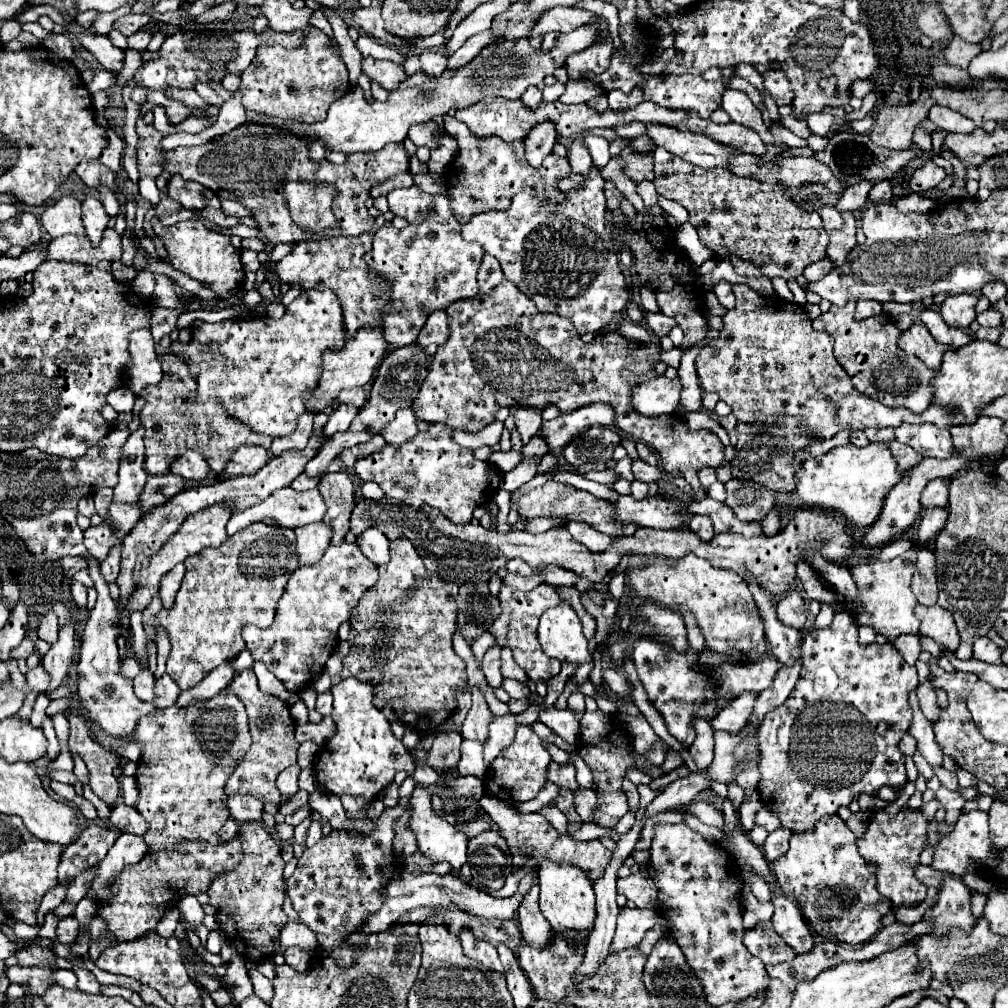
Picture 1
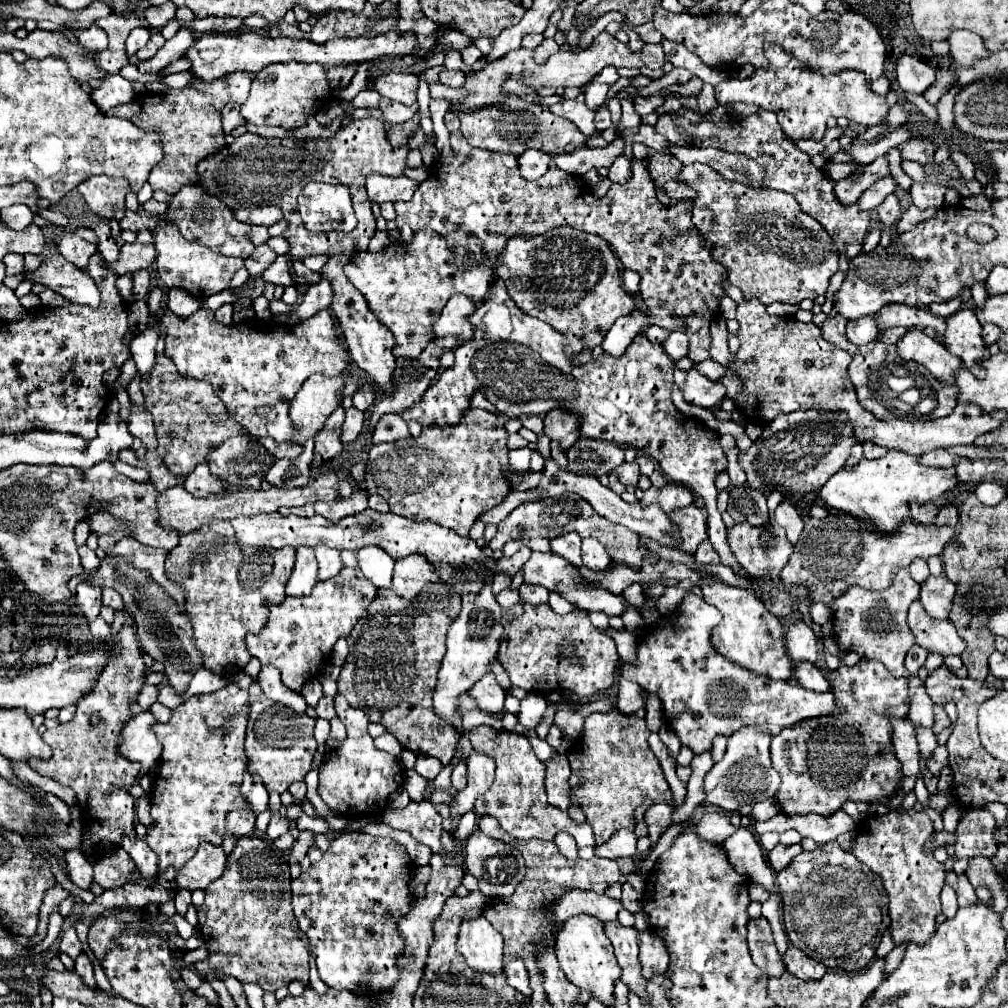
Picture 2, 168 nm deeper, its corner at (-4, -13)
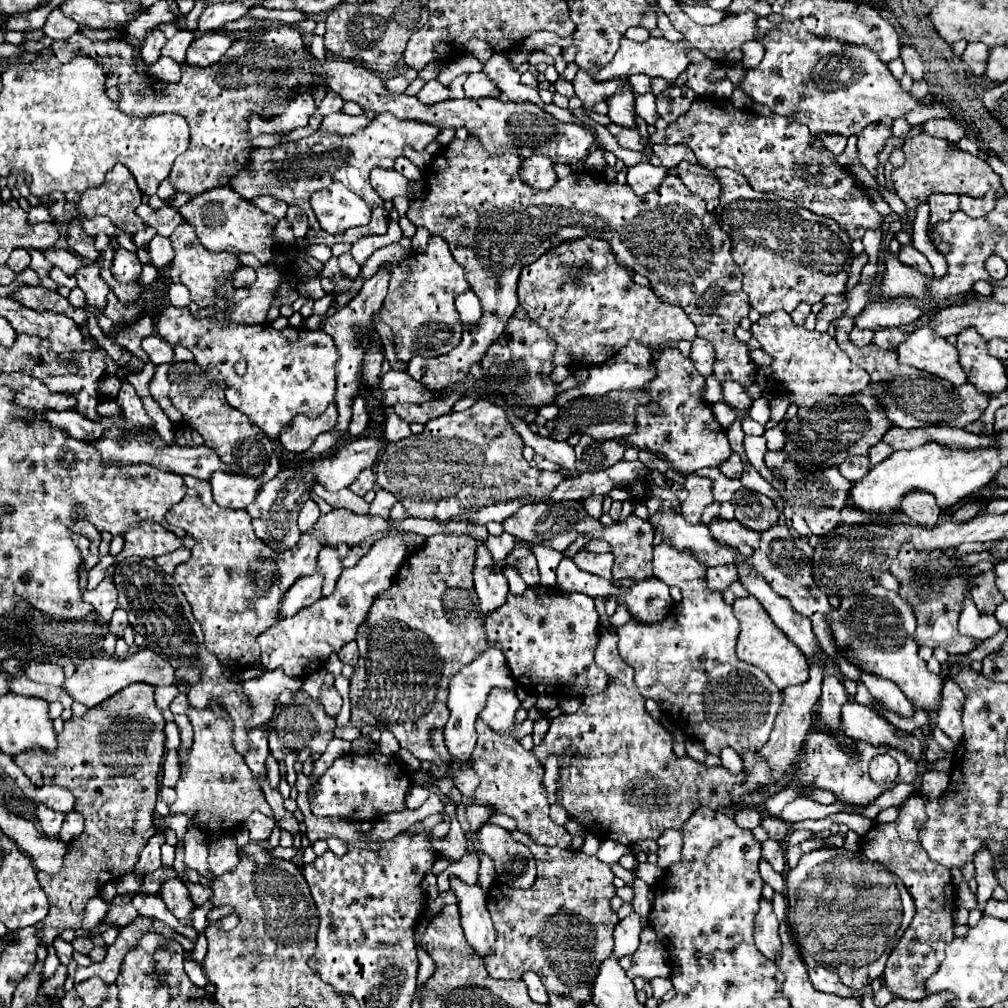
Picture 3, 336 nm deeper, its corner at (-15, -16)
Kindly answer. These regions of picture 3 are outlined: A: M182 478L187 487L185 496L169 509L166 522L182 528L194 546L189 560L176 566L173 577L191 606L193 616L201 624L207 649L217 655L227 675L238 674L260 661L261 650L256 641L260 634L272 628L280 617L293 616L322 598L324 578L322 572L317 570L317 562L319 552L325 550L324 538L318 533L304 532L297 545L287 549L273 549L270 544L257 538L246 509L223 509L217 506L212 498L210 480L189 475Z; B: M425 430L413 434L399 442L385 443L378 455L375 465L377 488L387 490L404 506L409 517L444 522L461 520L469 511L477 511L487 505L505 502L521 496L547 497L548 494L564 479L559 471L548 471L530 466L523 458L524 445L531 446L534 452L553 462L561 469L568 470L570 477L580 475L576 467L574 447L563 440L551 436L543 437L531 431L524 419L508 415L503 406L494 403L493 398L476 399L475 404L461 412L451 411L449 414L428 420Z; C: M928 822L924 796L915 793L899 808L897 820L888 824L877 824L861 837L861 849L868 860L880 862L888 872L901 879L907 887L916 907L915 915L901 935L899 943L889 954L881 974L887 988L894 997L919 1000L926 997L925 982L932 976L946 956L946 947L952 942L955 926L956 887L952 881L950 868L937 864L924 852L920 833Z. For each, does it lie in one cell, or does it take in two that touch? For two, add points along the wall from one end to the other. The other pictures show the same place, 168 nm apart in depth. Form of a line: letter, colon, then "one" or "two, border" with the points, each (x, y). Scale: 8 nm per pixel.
A: two, border (317, 570), (302, 575), (286, 590), (279, 604), (278, 613), (280, 616)
B: two, border (508, 415), (507, 418), (511, 426), (524, 444)
C: one

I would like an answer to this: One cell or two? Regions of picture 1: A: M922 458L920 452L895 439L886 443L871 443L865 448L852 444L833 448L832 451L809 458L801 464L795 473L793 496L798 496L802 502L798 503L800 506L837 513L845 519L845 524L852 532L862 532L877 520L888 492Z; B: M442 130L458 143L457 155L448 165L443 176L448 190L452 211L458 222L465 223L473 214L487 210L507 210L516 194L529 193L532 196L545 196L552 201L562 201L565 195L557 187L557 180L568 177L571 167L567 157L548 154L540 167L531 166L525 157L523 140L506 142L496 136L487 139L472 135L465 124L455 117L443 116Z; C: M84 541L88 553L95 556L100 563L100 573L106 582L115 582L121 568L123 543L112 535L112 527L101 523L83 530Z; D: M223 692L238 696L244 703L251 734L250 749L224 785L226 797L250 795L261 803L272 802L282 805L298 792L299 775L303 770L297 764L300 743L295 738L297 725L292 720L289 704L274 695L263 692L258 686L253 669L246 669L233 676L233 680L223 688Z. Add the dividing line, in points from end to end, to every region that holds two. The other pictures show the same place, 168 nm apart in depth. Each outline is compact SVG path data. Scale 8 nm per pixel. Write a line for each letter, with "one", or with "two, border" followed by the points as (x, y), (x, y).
A: two, border (886, 443), (896, 463), (897, 473), (901, 476)
B: one
C: two, border (120, 541), (109, 550), (102, 562)
D: two, border (296, 763), (294, 762), (284, 768), (274, 780), (279, 794), (285, 800)

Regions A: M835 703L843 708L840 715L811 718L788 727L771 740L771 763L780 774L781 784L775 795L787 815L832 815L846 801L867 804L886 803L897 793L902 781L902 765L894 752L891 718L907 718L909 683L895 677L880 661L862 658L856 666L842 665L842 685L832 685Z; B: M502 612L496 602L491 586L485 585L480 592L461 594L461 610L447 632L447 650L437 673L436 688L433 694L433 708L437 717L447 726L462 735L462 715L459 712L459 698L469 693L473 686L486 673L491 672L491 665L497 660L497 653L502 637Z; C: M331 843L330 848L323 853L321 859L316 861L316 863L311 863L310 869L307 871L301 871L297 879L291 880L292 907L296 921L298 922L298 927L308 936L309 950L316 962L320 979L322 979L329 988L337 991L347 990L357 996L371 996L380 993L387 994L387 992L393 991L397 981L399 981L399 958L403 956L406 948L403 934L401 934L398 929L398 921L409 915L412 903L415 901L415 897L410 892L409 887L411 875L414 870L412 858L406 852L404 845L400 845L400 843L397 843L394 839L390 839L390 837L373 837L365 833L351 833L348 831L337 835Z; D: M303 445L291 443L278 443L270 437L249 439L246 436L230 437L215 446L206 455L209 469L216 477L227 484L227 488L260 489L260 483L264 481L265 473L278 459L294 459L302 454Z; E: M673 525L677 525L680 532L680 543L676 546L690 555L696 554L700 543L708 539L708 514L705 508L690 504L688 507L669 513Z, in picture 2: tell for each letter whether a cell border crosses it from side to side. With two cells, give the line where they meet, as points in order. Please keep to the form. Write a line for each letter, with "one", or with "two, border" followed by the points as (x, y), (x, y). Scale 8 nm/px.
A: one
B: one
C: one
D: two, border (255, 439), (266, 449), (275, 459)
E: one

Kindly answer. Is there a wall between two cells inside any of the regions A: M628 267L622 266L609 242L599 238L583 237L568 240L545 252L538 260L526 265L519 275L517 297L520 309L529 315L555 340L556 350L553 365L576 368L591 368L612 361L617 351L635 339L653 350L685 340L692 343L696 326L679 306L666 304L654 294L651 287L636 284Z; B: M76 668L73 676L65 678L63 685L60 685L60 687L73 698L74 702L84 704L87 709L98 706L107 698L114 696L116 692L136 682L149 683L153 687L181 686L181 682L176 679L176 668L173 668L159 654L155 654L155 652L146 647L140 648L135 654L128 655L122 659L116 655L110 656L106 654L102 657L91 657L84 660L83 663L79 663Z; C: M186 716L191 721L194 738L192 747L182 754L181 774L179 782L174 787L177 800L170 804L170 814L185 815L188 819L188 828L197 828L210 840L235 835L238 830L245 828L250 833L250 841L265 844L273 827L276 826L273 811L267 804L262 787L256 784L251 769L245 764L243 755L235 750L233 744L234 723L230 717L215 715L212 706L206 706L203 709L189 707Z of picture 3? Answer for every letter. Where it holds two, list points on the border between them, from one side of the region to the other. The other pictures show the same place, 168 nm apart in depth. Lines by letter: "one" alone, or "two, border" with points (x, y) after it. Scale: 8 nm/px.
A: one
B: one
C: two, border (272, 817), (254, 810), (243, 821), (243, 827)

